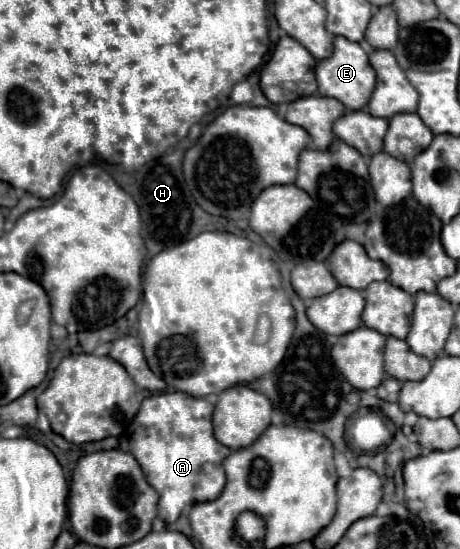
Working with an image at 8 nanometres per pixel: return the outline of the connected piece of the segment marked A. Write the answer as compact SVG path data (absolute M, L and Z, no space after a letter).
M159 392L147 396L135 420L127 428L127 452L139 460L147 482L159 494L159 518L173 524L183 508L195 502L211 502L225 488L223 460L231 450L219 444L211 428L213 404L207 400L189 398L183 392Z

